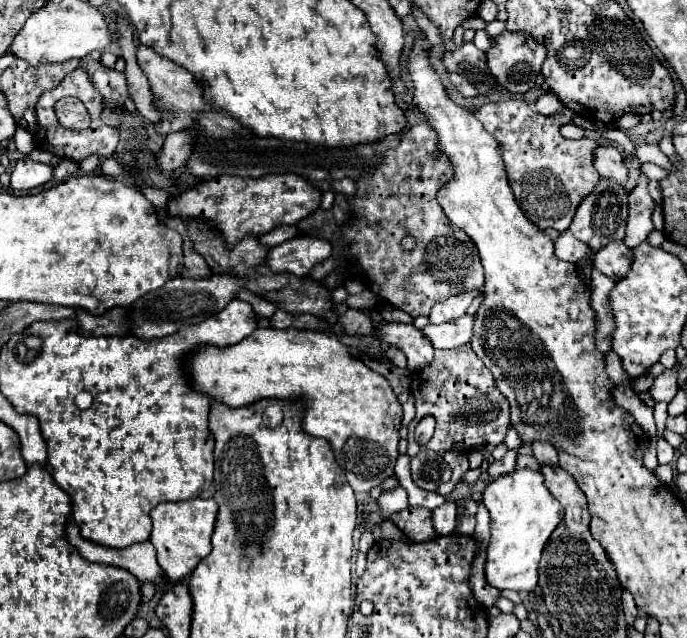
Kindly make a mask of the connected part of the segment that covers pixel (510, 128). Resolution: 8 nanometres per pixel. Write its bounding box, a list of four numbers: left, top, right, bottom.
[474,99,600,233]

